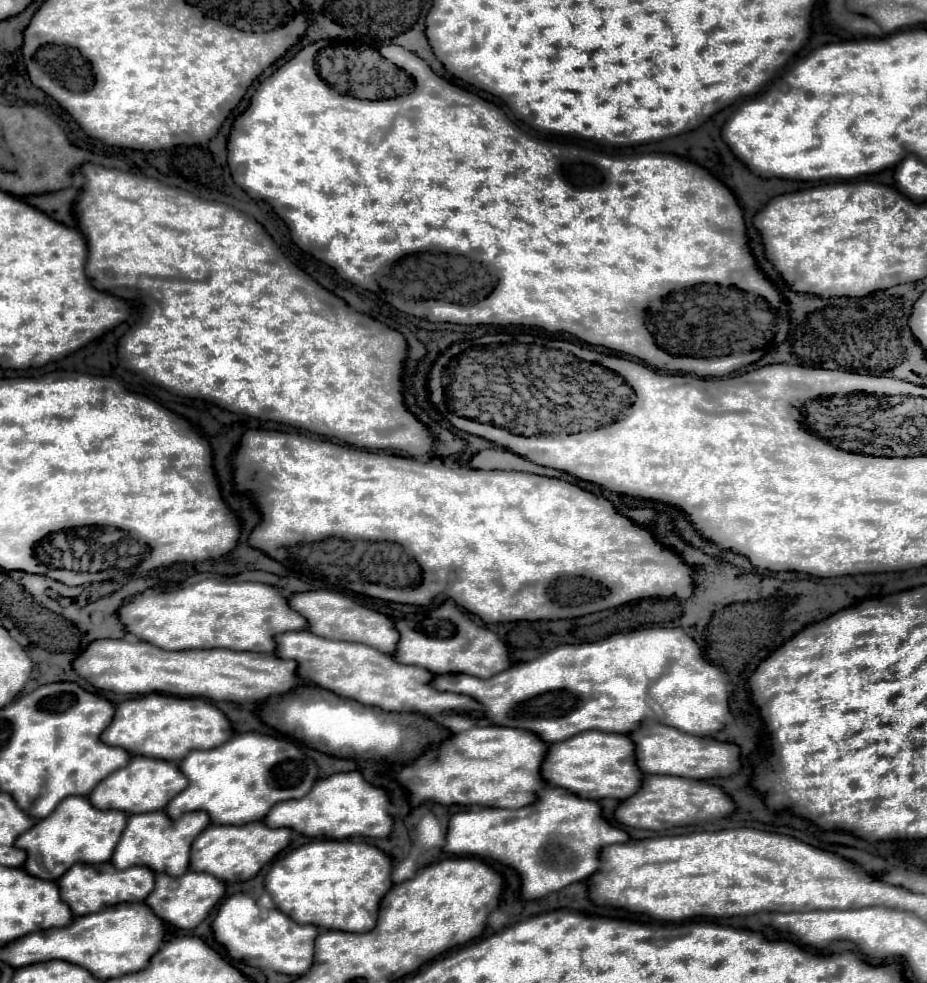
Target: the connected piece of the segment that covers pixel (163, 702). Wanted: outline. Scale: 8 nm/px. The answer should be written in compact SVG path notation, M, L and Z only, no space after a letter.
M148 694L116 704L110 726L100 734L108 746L118 746L132 756L150 756L178 764L194 748L216 748L232 734L226 716L202 698L176 698L166 694Z

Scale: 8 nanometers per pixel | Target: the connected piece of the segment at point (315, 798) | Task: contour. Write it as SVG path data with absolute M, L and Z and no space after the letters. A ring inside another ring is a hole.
M344 772L316 780L312 790L304 798L276 804L264 816L264 824L268 828L292 828L294 832L300 832L310 838L386 838L392 832L392 818L386 812L388 804L388 794L382 788L368 784L358 772Z

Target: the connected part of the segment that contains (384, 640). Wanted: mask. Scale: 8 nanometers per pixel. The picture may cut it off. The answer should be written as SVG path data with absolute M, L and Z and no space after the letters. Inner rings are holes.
M314 590L314 592L296 592L288 598L292 610L306 618L308 630L316 636L330 638L330 640L348 640L348 642L362 642L372 648L378 648L384 654L392 654L398 644L398 632L388 616L364 608L348 595L332 590Z

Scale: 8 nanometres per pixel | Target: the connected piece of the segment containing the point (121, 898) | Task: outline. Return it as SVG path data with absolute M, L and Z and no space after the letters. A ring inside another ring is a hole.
M110 862L102 864L74 864L68 868L58 880L60 898L70 906L74 916L84 916L90 912L98 912L106 906L114 906L120 902L142 902L154 888L154 874L148 868L132 866L126 870L116 870Z

